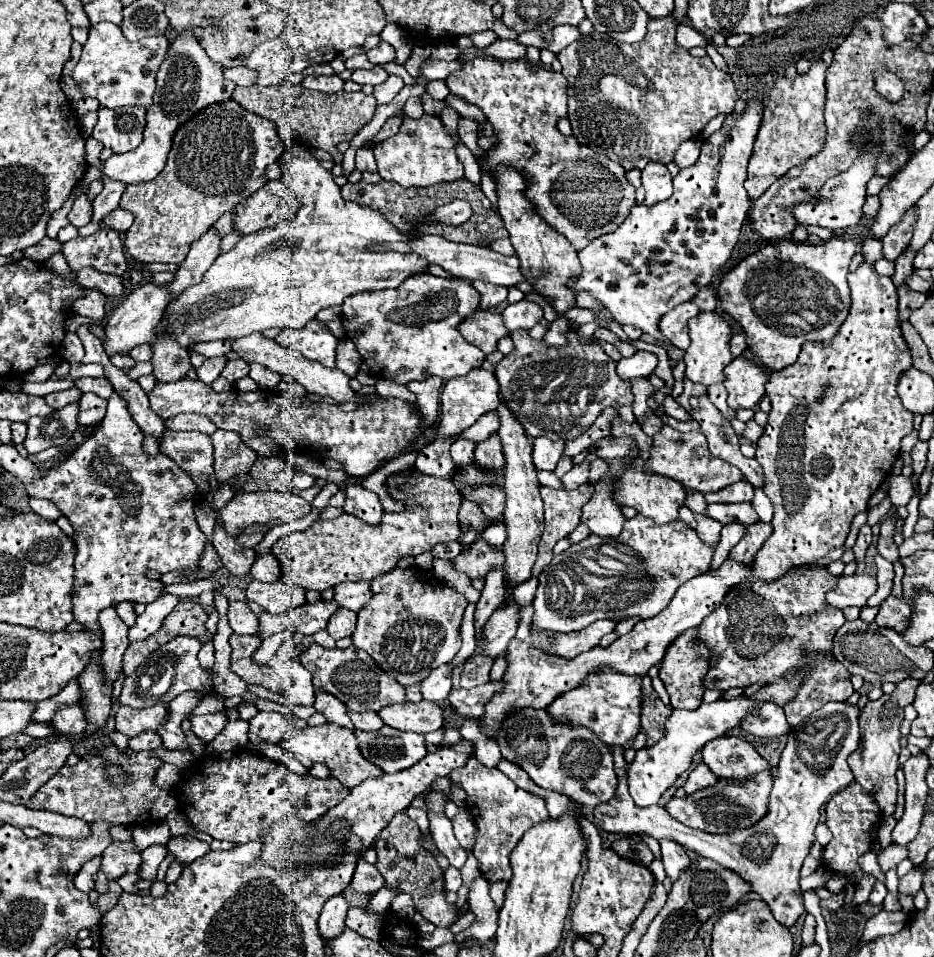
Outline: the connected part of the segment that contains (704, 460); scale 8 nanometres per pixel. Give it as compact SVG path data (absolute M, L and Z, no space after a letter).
M664 426L652 440L654 440L654 444L652 444L650 458L646 460L646 472L672 478L676 482L682 482L686 488L694 488L702 494L718 492L724 486L730 486L730 484L742 480L742 472L736 466L722 462L720 458L714 458L708 452L708 444L706 444L706 438L702 432L682 434L670 426Z

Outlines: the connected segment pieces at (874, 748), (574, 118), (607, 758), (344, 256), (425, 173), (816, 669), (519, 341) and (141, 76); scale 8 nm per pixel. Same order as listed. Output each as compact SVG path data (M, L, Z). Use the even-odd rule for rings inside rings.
M902 680L896 684L896 690L892 694L886 694L878 700L870 700L864 708L862 708L862 714L860 714L860 746L856 752L850 754L848 758L848 764L850 764L850 770L854 772L856 776L856 782L862 786L862 790L866 790L866 794L872 794L874 800L878 800L878 806L882 810L882 814L892 814L894 808L896 808L896 776L894 772L898 770L898 754L900 754L900 722L904 720L904 706L906 704L912 704L914 702L914 692L918 688L918 680Z
M672 16L650 18L648 34L636 44L612 40L602 32L580 36L558 54L558 60L562 64L562 74L570 84L568 120L572 122L574 136L578 142L596 148L598 154L606 154L614 162L620 162L626 170L642 170L652 160L670 164L674 150L684 140L702 132L714 116L730 114L738 100L730 74L720 72L708 56L696 58L676 44L676 20Z
M526 708L508 714L496 730L496 742L508 762L520 766L538 786L560 792L580 806L594 808L614 796L618 778L610 746L584 726L552 722L548 710Z
M290 146L284 154L284 166L282 166L282 180L286 182L286 186L300 198L300 208L298 208L298 214L294 220L288 220L288 222L282 222L282 224L276 224L270 232L270 228L262 228L250 236L244 236L230 252L226 254L220 254L216 258L216 262L206 270L206 274L202 276L202 282L200 284L194 284L190 288L186 288L172 304L168 304L168 316L162 318L162 322L156 326L156 328L162 328L166 330L166 334L170 338L174 338L182 348L190 348L194 346L194 342L212 342L212 340L226 340L226 338L240 338L240 336L248 336L252 332L262 332L266 328L278 328L278 330L286 330L286 328L304 328L322 308L328 308L328 306L338 306L342 304L342 300L346 296L352 296L352 294L358 294L358 292L364 292L364 290L384 290L384 288L396 288L400 286L408 276L412 274L418 274L418 272L424 272L424 268L428 266L428 262L416 254L398 254L398 252L368 252L366 246L370 244L380 244L380 242L398 242L398 240L410 240L406 234L400 234L390 222L386 222L382 218L382 214L378 214L376 210L368 210L368 208L362 208L358 206L356 202L346 202L342 196L340 196L340 188L338 184L334 182L330 170L324 170L318 160L308 152L308 148L302 148L302 146Z
M424 114L420 120L404 118L398 134L374 146L374 156L378 162L378 174L384 180L392 180L404 188L430 186L464 178L462 164L458 162L458 156L454 152L454 142L442 128L440 118L430 114Z
M796 566L790 568L782 578L774 582L748 582L732 586L718 608L714 608L706 620L698 626L698 642L706 646L712 654L710 658L710 672L702 680L704 690L728 690L728 688L744 688L750 684L760 684L762 688L770 686L770 682L782 680L788 672L804 672L804 680L794 702L786 702L784 712L790 726L802 722L802 718L810 716L814 710L822 708L826 702L832 700L848 700L854 692L850 682L850 672L832 656L832 638L836 630L846 622L840 610L834 610L826 602L826 592L830 586L838 582L838 576L830 574L826 566Z
M514 330L510 336L514 350L496 364L496 380L504 404L528 436L572 440L586 432L606 406L632 404L630 382L618 378L616 362L594 342L584 346L572 332L570 346L550 348L542 340L532 340L528 330Z
M102 22L90 28L90 36L82 46L80 62L76 64L72 78L82 92L82 96L96 98L104 108L122 108L122 106L138 106L150 108L152 96L156 88L156 72L166 58L170 42L166 36L152 36L138 42L130 42L124 38L120 26L112 22Z

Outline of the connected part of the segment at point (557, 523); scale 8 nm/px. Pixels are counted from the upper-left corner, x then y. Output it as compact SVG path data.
M590 482L578 486L576 490L556 490L540 486L544 500L544 532L538 544L538 560L532 568L532 576L538 576L552 560L552 548L558 540L566 538L580 522L580 510L592 496L594 486Z

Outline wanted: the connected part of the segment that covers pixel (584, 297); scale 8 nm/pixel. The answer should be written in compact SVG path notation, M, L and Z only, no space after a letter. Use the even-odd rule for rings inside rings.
M582 290L582 292L576 294L576 304L578 304L580 308L590 308L590 310L594 310L594 312L604 310L604 306L602 306L600 302L594 302L594 298L590 298L590 294L586 294L586 290Z

